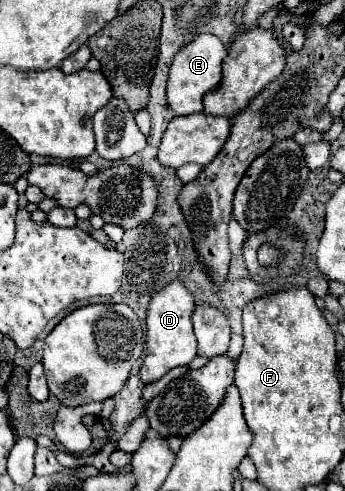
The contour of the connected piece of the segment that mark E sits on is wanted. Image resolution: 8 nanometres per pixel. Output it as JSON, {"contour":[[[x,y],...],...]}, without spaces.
{"contour":[[[200,34],[196,36],[188,46],[184,46],[170,68],[170,80],[168,80],[168,104],[172,110],[180,116],[188,116],[194,112],[202,112],[202,100],[204,94],[210,90],[216,90],[222,80],[222,60],[226,56],[228,48],[214,36],[214,34]]]}

